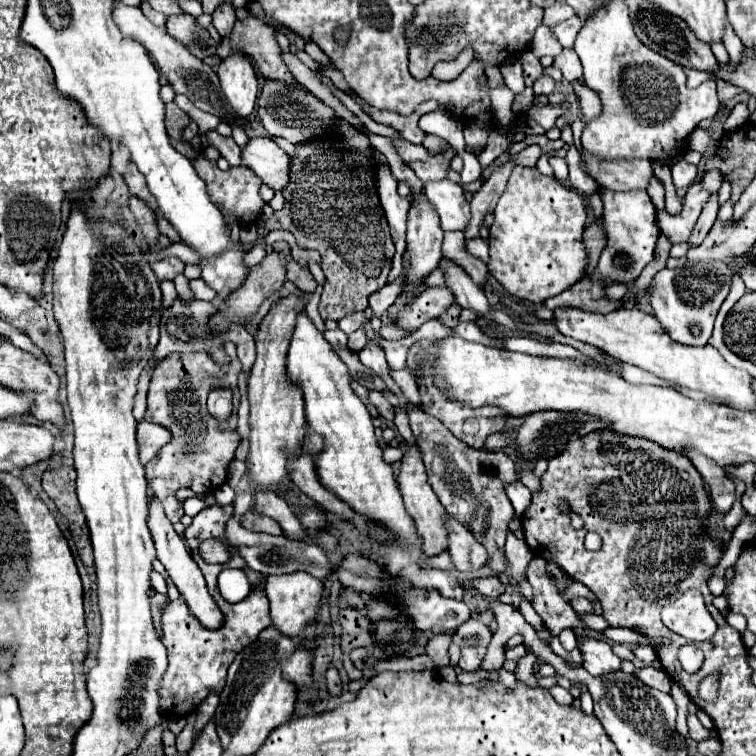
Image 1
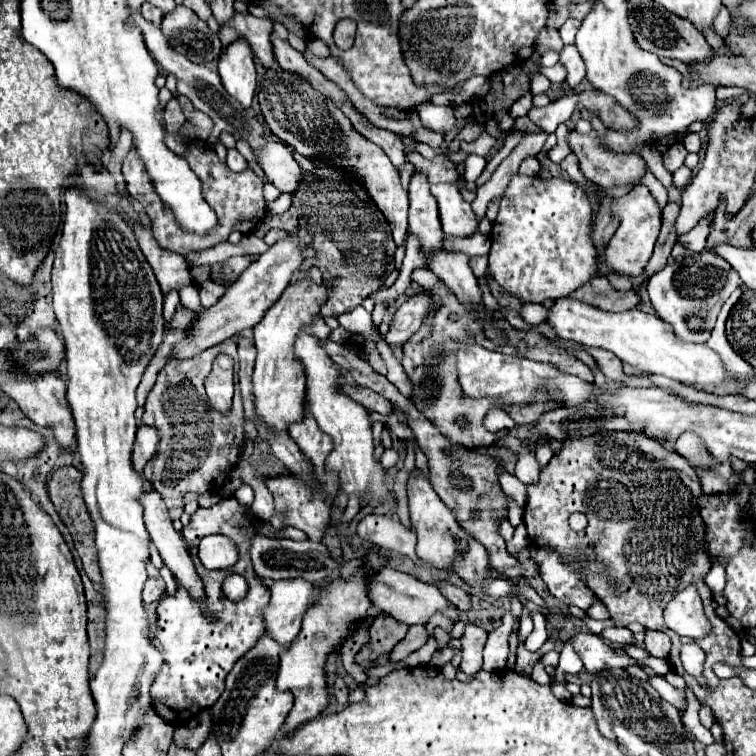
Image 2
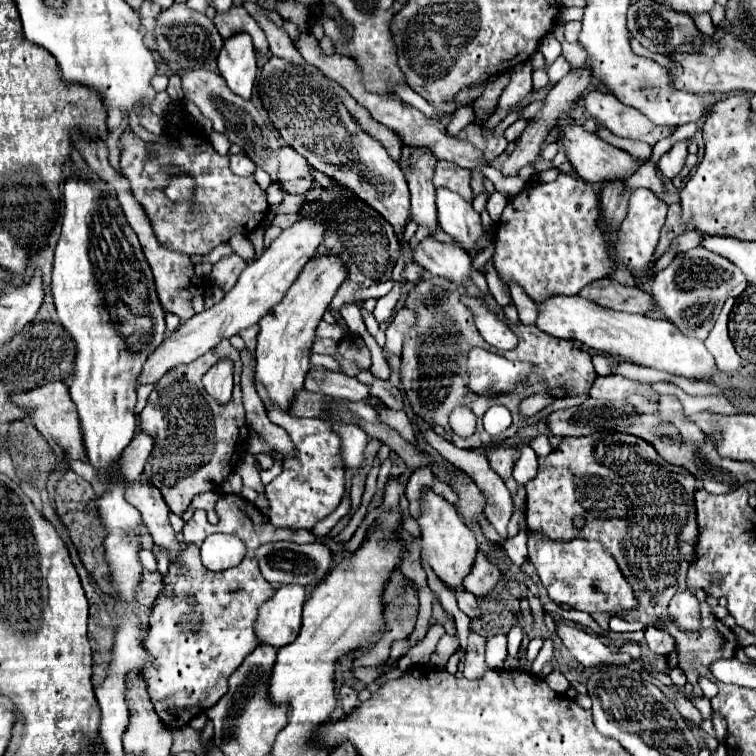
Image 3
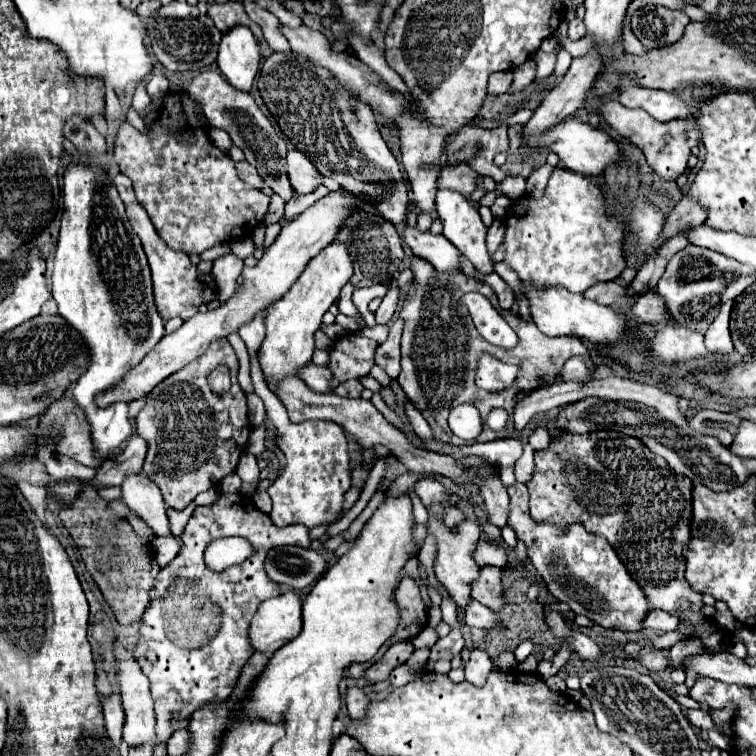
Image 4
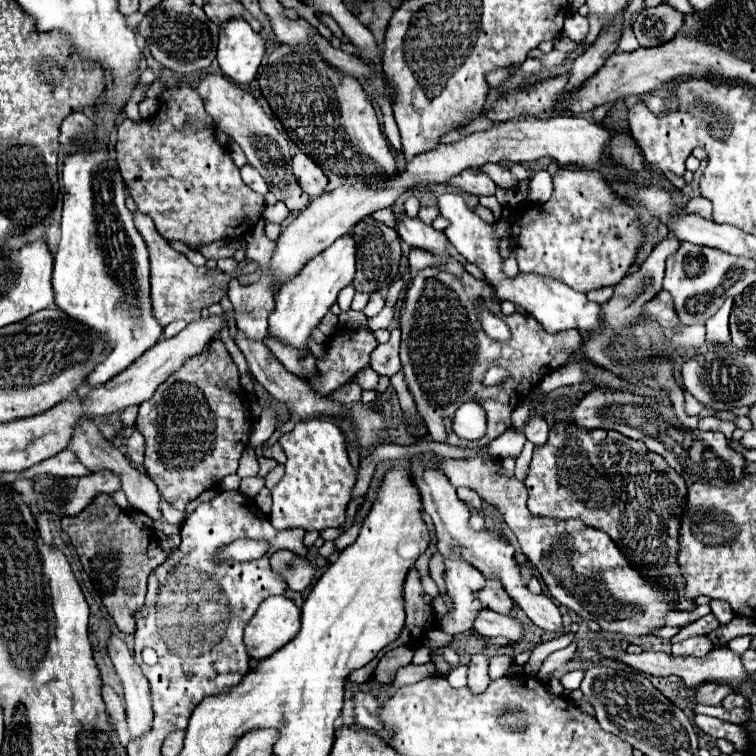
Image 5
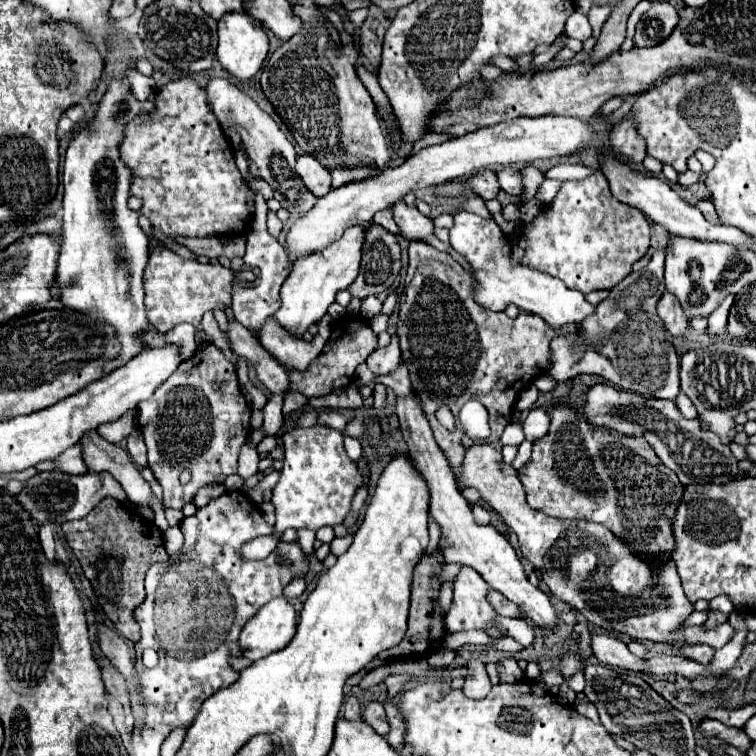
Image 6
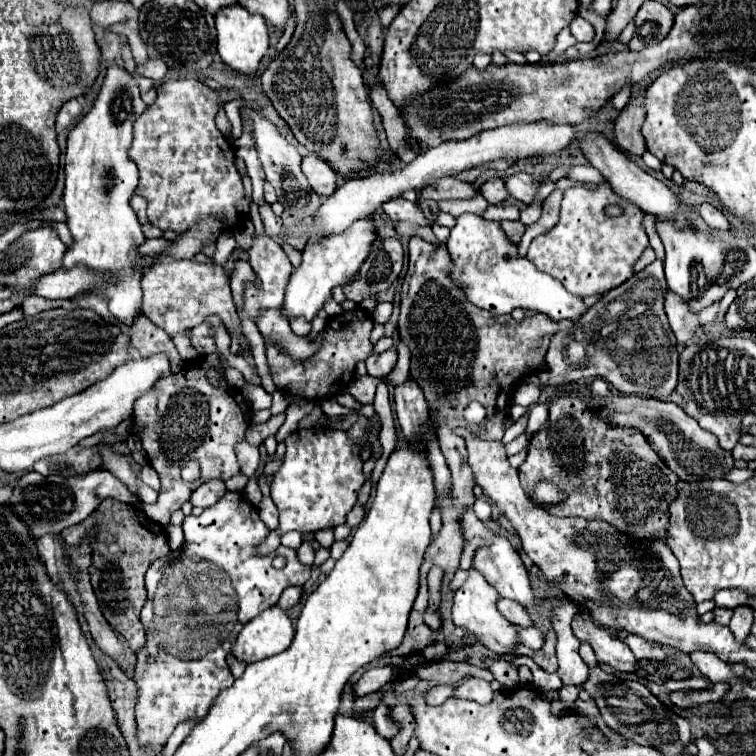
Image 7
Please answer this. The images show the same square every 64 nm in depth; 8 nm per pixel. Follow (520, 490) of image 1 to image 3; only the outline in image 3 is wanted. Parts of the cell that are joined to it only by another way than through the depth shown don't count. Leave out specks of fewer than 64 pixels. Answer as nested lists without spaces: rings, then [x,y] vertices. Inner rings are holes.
[[[500,446],[494,450],[486,450],[488,460],[492,470],[506,482],[508,478],[512,478],[512,458],[514,458],[514,448],[512,446]]]

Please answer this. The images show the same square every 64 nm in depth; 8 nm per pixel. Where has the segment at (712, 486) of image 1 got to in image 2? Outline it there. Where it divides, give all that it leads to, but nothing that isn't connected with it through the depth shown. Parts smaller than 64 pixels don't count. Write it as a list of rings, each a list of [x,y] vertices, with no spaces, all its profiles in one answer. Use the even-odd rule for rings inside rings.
[[[686,432],[680,436],[680,440],[676,440],[674,450],[678,454],[682,454],[684,458],[690,460],[690,464],[696,464],[698,468],[704,470],[712,470],[712,456],[708,452],[704,452],[704,443],[693,432]]]

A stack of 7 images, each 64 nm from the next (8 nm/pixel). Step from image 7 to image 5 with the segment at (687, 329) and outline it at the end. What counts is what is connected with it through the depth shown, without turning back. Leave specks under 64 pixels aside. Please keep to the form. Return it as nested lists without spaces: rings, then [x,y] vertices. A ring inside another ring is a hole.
[[[664,290],[658,292],[652,300],[646,302],[644,308],[642,308],[642,312],[644,312],[644,316],[656,320],[660,326],[664,326],[668,330],[676,330],[678,324],[680,324],[678,316],[676,316],[676,312],[672,308],[672,298]]]

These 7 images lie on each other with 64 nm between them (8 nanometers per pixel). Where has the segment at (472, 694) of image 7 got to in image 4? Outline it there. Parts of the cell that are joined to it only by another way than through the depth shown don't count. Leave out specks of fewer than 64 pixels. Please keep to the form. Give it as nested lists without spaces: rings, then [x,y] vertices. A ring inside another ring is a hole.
[[[472,648],[470,658],[466,662],[466,680],[480,686],[484,684],[490,670],[492,670],[492,662],[488,652],[484,648]]]

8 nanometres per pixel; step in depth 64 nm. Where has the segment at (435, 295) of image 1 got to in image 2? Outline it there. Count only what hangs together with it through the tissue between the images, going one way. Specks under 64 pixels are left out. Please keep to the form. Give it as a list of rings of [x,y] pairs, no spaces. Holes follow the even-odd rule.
[[[416,294],[408,302],[404,302],[390,324],[390,332],[386,334],[386,342],[392,346],[404,344],[412,334],[416,334],[428,314],[434,310],[434,300],[430,294]]]

